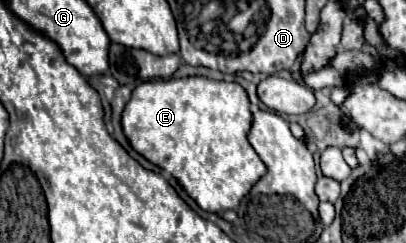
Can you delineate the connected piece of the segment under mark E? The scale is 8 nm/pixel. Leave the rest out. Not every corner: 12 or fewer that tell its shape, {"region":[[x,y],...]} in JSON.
{"region":[[205,76],[141,82],[131,148],[205,212],[235,210],[267,170],[249,98]]}

